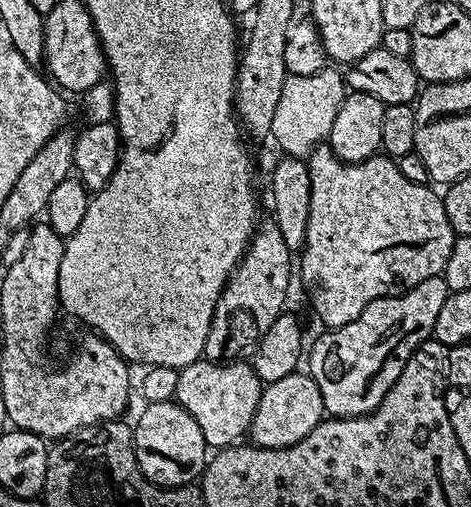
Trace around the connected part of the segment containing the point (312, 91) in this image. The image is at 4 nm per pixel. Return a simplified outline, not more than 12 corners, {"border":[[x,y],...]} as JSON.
{"border":[[333,67],[289,75],[271,141],[308,158],[347,92]]}

